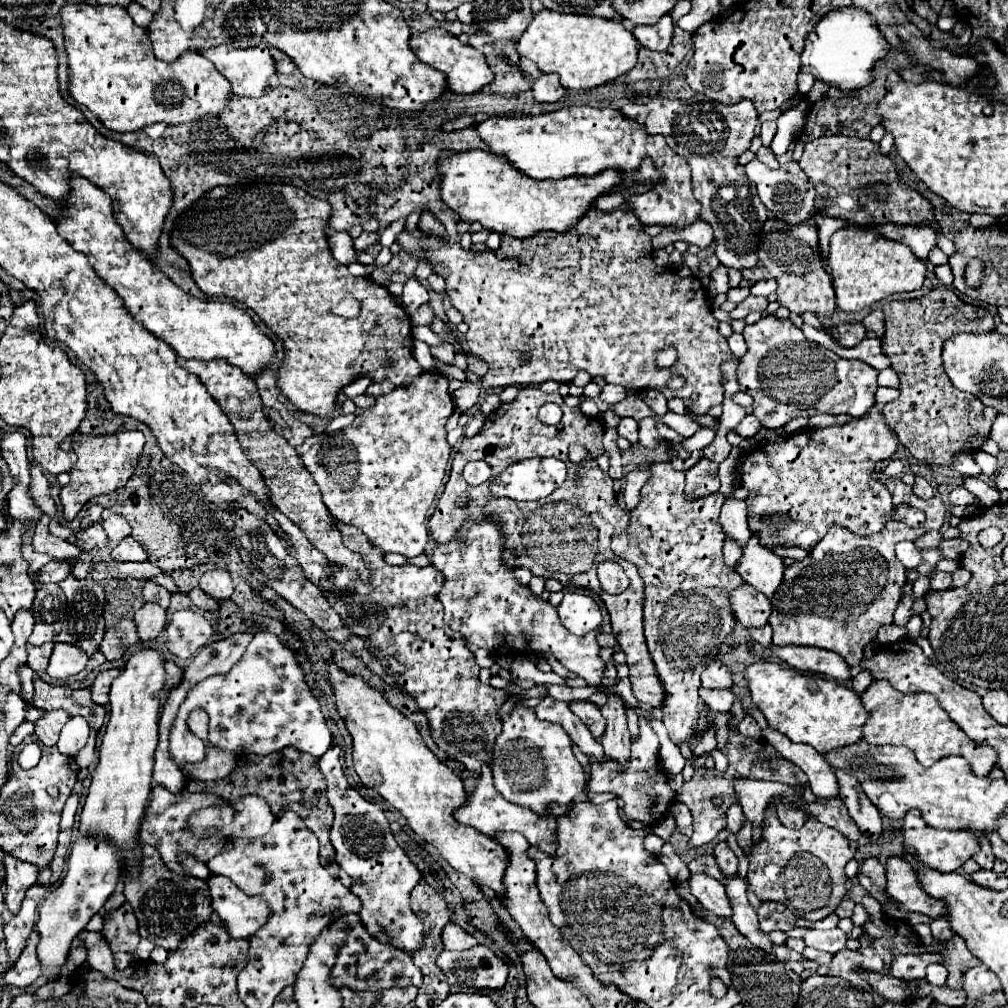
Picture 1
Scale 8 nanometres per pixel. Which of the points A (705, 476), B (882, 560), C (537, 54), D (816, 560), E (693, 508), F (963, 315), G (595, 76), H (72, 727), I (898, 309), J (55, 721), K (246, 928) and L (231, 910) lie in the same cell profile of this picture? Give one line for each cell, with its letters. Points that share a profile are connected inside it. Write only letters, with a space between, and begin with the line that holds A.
A
B D
C G
E
F I
H
J
K L

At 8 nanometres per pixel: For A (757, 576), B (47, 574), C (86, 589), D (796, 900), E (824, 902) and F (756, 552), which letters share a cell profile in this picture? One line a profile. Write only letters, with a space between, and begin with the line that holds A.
A F
B
C
D E

